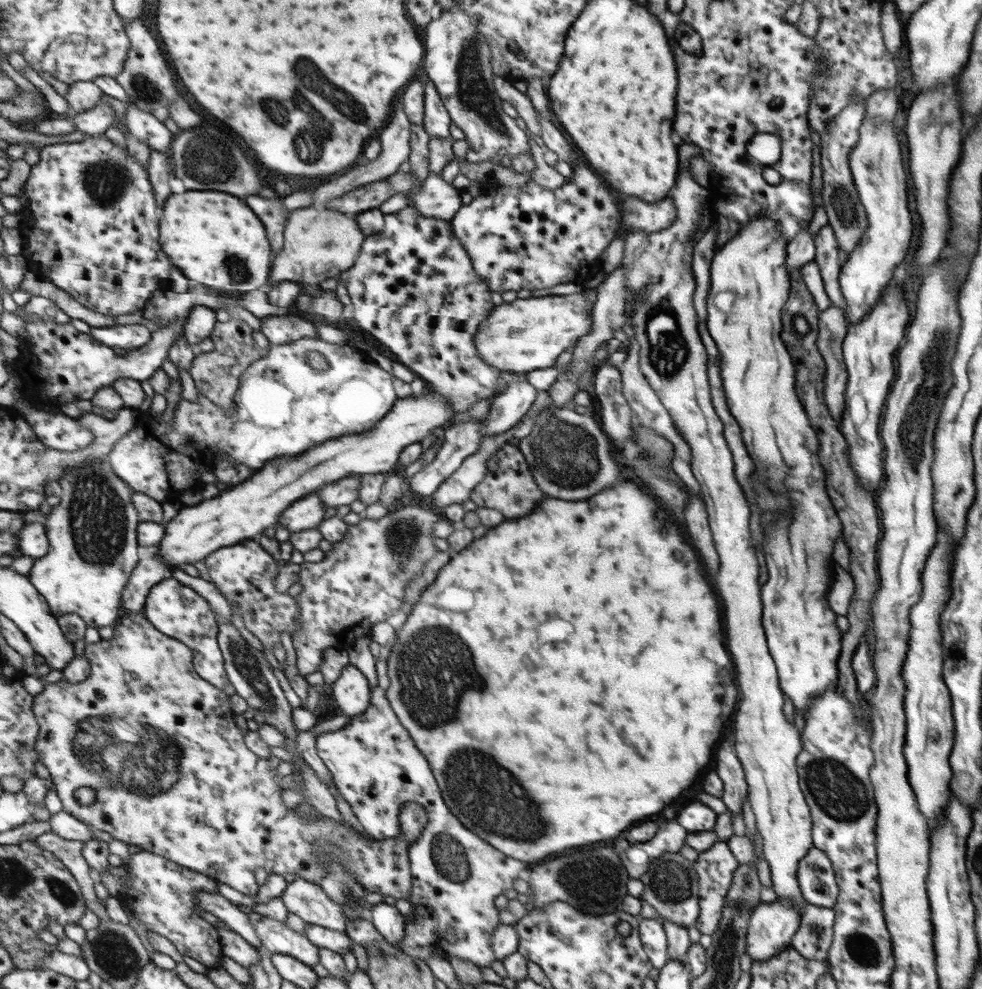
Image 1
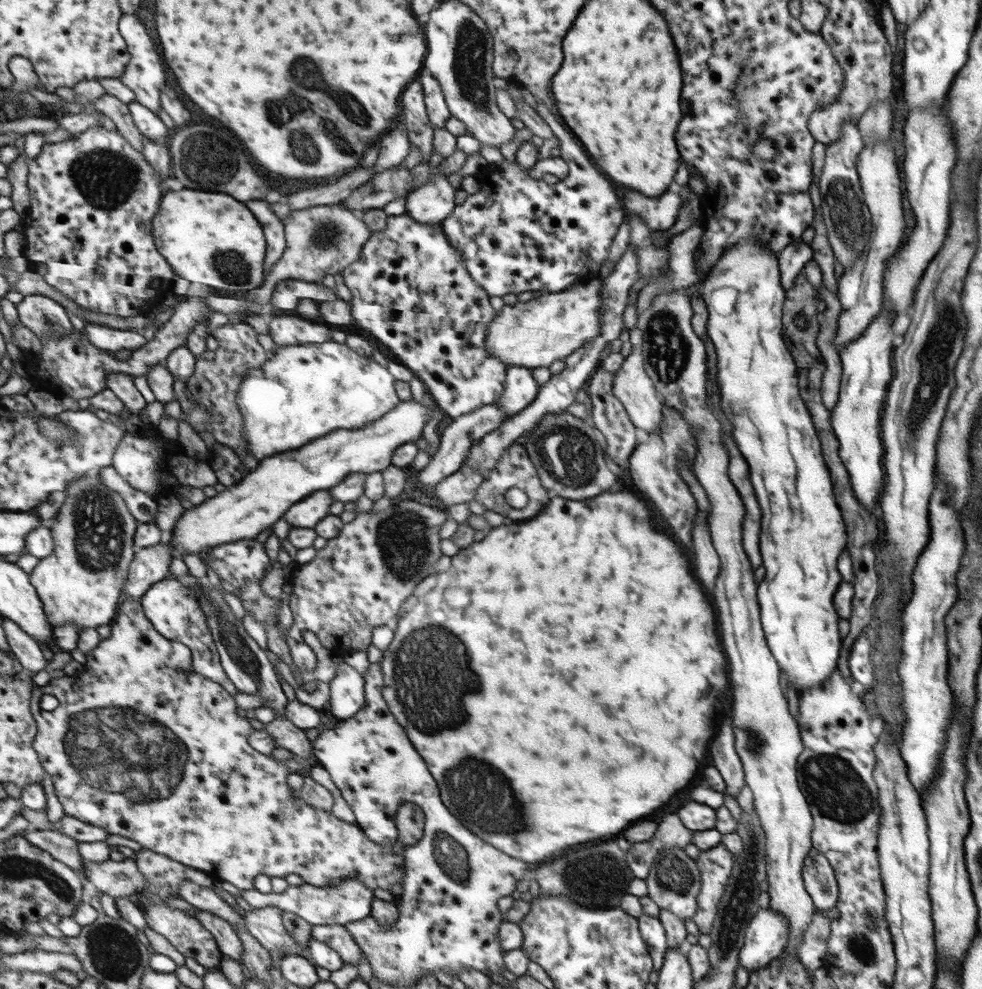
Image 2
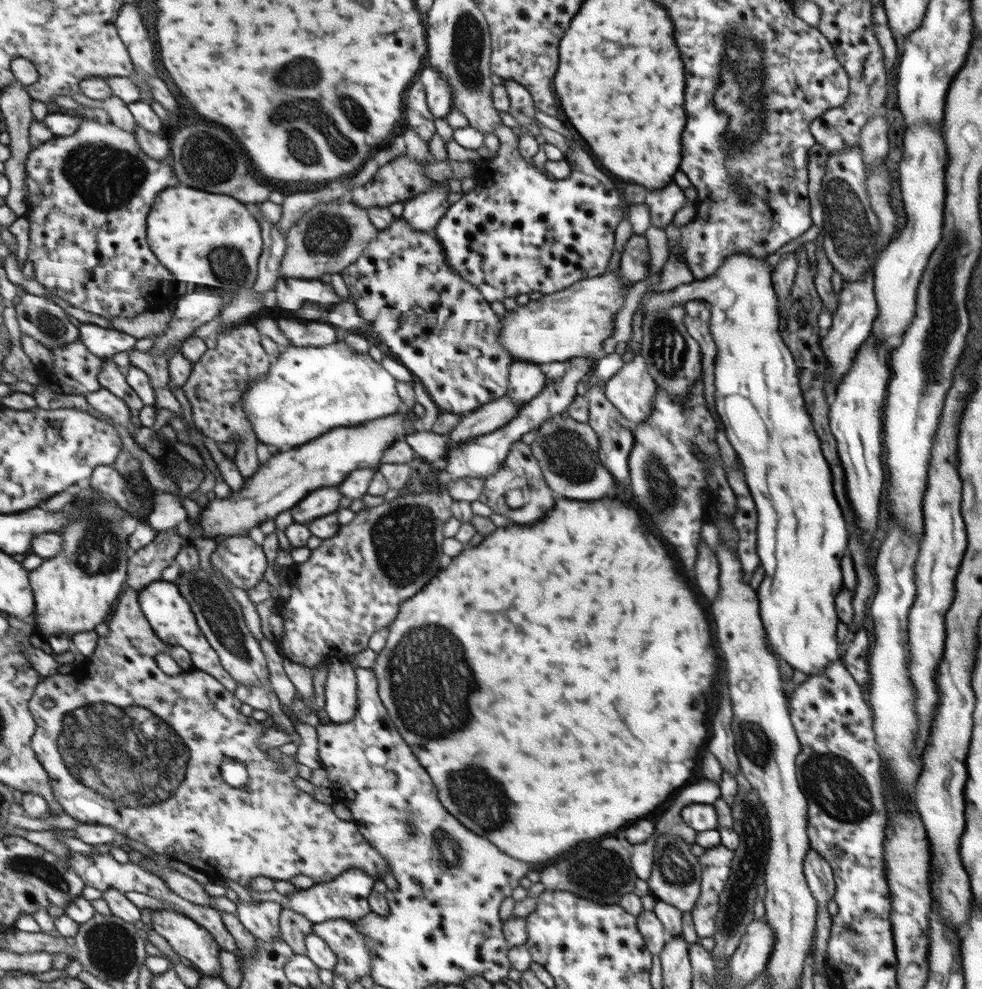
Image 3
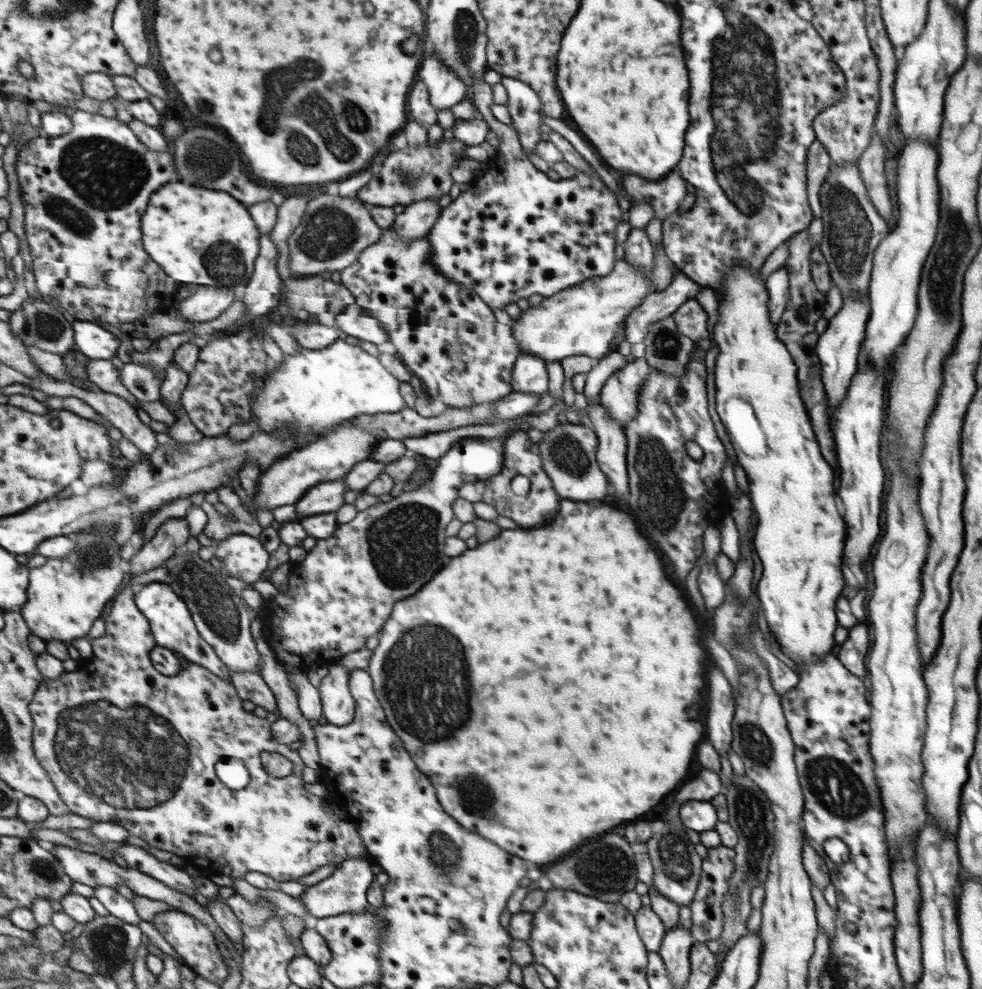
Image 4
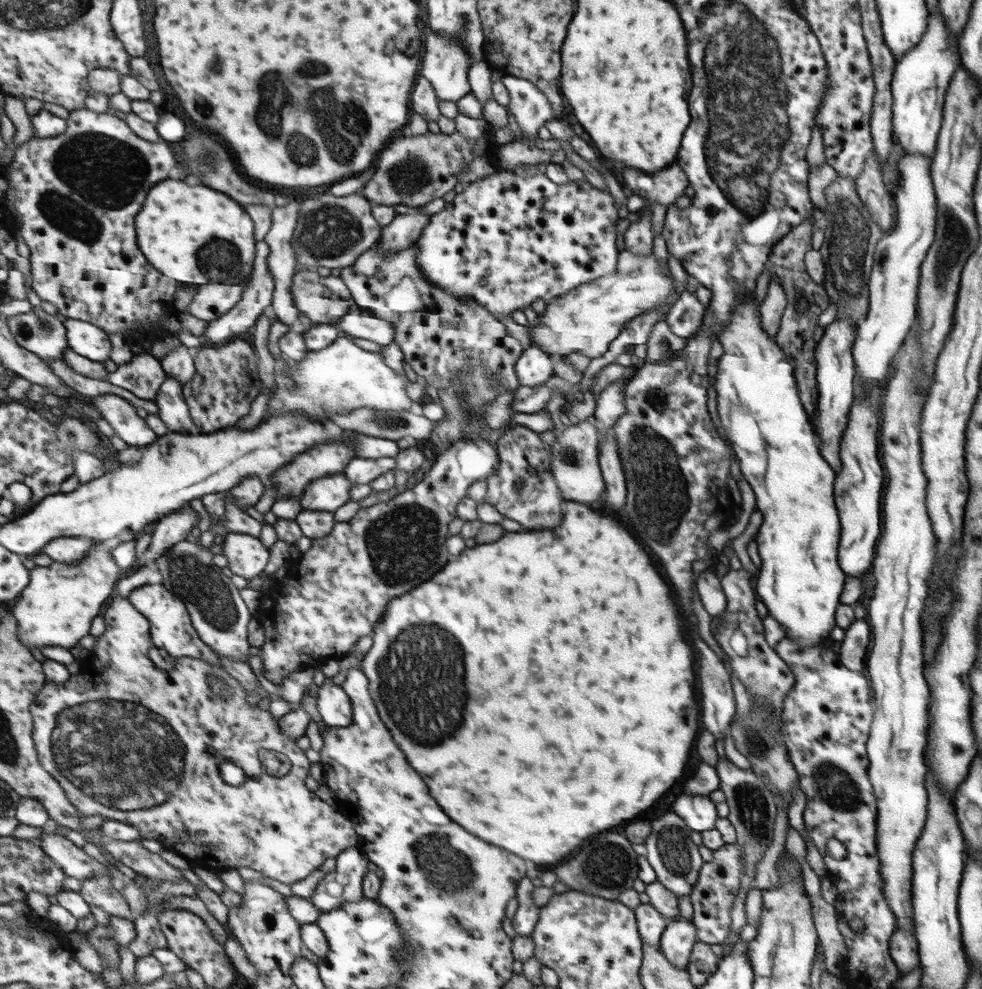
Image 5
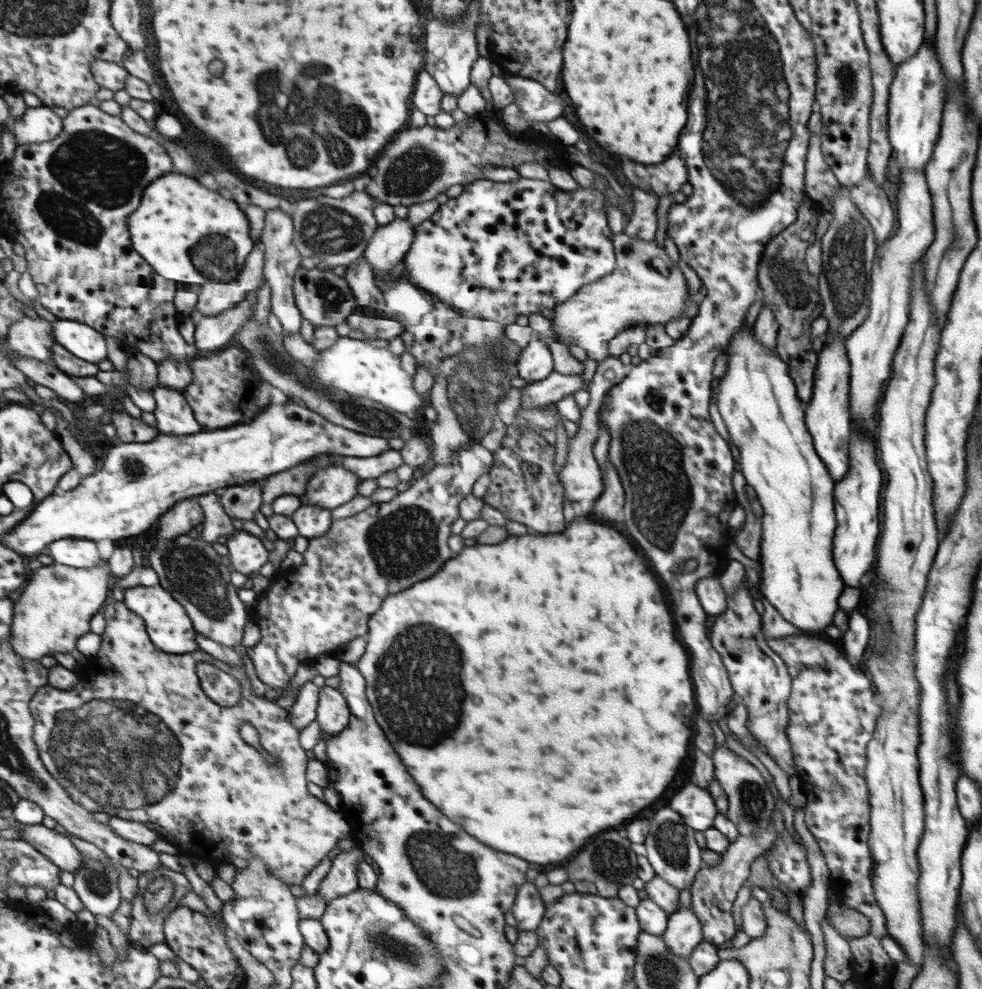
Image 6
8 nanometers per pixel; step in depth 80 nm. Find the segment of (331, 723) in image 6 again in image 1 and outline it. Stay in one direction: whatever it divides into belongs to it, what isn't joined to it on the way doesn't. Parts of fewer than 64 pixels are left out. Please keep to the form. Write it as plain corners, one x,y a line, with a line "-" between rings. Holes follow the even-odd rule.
348,665
329,690
339,716
353,718
367,711
370,706
371,686
365,674
355,666

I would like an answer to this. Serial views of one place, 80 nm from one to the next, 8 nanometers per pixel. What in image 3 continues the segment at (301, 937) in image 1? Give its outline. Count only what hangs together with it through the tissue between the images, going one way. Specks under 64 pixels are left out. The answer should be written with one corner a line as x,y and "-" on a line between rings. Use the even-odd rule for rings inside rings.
239,898
238,901
238,918
256,938
273,942
280,936
279,916
281,916
283,906
278,902
263,901
253,903
242,900
242,898

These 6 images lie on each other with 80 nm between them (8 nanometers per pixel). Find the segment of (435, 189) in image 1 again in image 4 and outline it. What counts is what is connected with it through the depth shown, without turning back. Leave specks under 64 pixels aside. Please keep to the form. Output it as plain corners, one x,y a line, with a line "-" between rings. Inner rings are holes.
421,200
410,204
399,213
391,230
402,239
415,240
427,237
429,229
440,217
440,208
435,200

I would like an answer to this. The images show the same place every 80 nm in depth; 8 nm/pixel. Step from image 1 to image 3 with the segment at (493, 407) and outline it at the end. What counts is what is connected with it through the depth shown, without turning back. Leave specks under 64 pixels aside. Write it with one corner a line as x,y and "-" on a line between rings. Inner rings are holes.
514,361
509,368
509,382
507,383
506,396
512,402
524,404
531,400
540,388
547,382
544,367
532,362

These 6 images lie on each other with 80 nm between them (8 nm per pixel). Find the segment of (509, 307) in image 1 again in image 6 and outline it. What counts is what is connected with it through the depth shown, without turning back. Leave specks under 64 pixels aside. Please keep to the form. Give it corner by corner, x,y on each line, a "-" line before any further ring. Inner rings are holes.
625,232
615,235
613,245
618,267
604,280
586,284
565,303
553,307
550,319
552,331
563,346
576,344
585,351
586,358
597,362
607,358
609,342
619,332
639,325
664,326
671,319
682,318
687,304
685,279
663,247
657,247
653,240
629,237

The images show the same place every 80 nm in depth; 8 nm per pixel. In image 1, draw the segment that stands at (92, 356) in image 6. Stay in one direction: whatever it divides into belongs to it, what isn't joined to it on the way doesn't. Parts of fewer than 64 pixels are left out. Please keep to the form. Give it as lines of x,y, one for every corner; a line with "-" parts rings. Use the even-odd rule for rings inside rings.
141,324
117,325
105,328
91,327
90,334
99,342
111,348
127,353
132,349
140,349
152,339
152,332

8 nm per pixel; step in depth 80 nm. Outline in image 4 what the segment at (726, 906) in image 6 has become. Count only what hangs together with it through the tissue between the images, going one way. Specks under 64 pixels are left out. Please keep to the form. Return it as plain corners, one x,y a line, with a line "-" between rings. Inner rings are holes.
721,844
716,848
708,848
704,859
700,864
700,879
695,889
692,901
688,904
691,915
691,932
695,942
704,943
707,940
717,940
723,925
721,903
723,895
727,892
728,880
734,873
732,858
734,851
723,847

